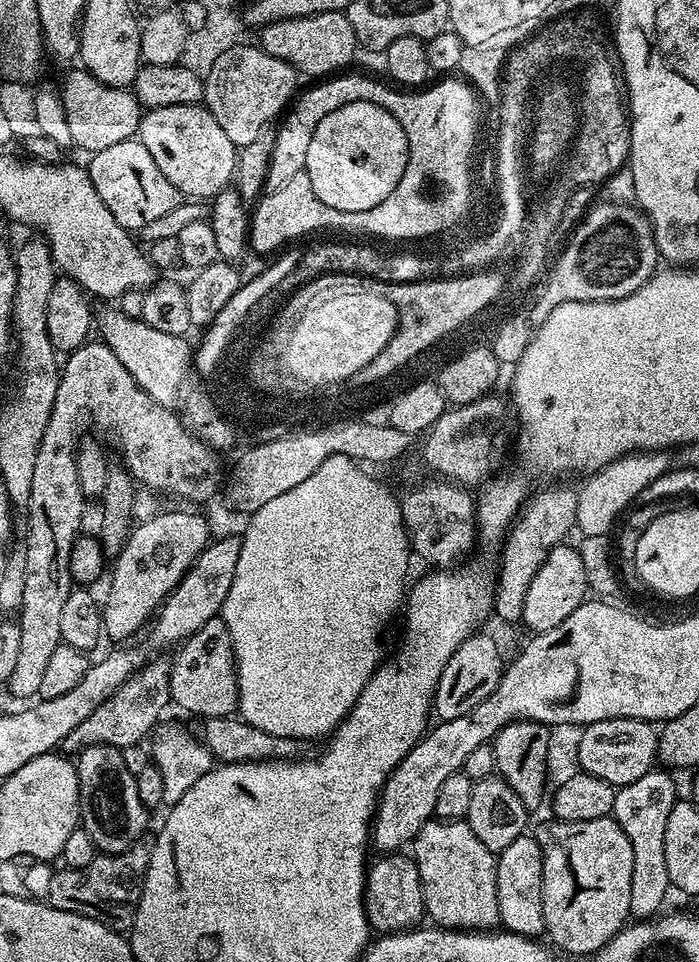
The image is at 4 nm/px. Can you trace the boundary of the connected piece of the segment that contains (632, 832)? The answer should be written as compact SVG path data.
M653 770L642 774L638 782L616 788L611 817L622 826L634 850L634 874L630 878L630 910L637 921L655 917L670 893L666 874L666 821L678 799L676 784L664 772Z

